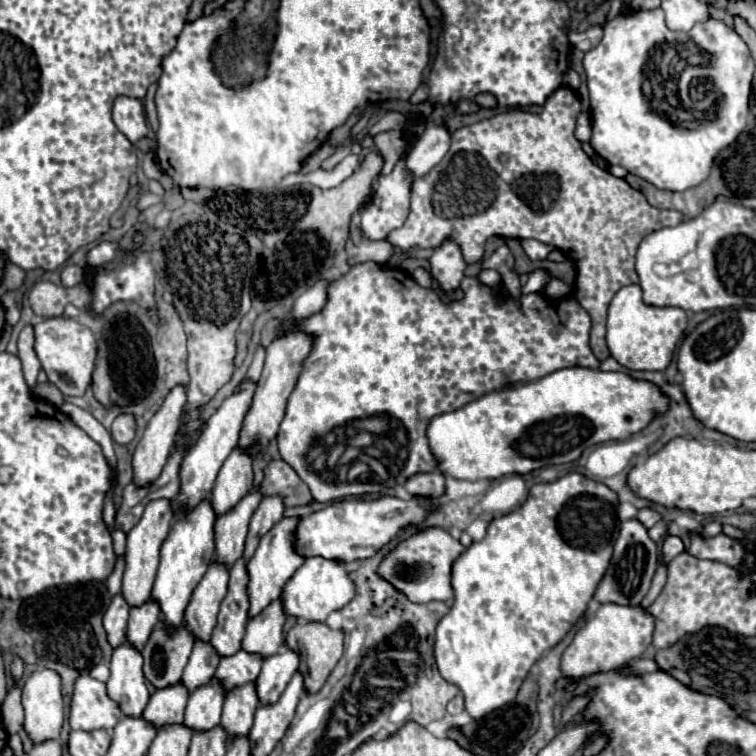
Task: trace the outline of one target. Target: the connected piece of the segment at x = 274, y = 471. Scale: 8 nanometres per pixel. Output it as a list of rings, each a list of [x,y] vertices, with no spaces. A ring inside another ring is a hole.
[[[284,460],[268,462],[268,466],[264,468],[260,492],[264,498],[266,496],[282,498],[284,506],[306,506],[314,502],[308,486]]]

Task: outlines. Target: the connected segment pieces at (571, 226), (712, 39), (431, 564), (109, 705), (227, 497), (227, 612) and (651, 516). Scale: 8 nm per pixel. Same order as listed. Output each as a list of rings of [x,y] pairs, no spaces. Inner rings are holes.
[[[562,86],[546,100],[542,114],[512,108],[488,120],[480,120],[472,126],[456,130],[452,134],[450,150],[442,162],[412,184],[410,214],[402,228],[390,232],[386,240],[404,252],[416,246],[440,248],[446,240],[454,240],[462,248],[462,256],[468,264],[480,262],[484,258],[484,242],[490,236],[533,238],[555,246],[555,249],[582,262],[582,273],[578,273],[575,281],[575,297],[592,318],[590,348],[598,360],[604,360],[610,356],[604,340],[608,304],[620,288],[638,282],[634,270],[634,254],[638,244],[648,232],[660,230],[664,226],[676,226],[684,220],[684,216],[678,210],[660,210],[648,206],[642,192],[634,190],[624,178],[616,178],[610,172],[598,168],[586,156],[580,140],[574,136],[578,114],[578,94],[572,88]]]
[[[660,8],[638,10],[634,14],[618,14],[616,18],[608,20],[608,24],[604,26],[604,36],[602,36],[600,44],[596,48],[592,48],[590,52],[586,52],[586,56],[584,56],[584,72],[586,72],[586,86],[588,86],[588,92],[590,92],[590,110],[592,110],[592,138],[590,138],[590,144],[610,164],[620,164],[622,168],[626,168],[634,176],[638,176],[638,178],[654,184],[660,190],[680,192],[680,190],[698,186],[702,180],[706,180],[708,174],[710,174],[710,168],[712,168],[712,162],[714,162],[716,154],[722,148],[730,146],[738,138],[738,134],[744,130],[744,126],[748,122],[748,114],[750,114],[750,106],[748,104],[750,104],[750,92],[752,92],[754,60],[750,56],[750,50],[746,48],[746,42],[738,36],[738,32],[734,32],[734,28],[730,28],[726,22],[722,22],[722,20],[718,20],[714,16],[710,16],[702,24],[696,24],[690,32],[674,32],[674,30],[666,28],[666,22],[664,22],[664,16],[662,16],[662,10]],[[674,40],[676,42],[688,42],[688,40],[692,40],[694,44],[698,44],[708,54],[708,62],[702,64],[702,66],[694,66],[694,64],[698,64],[698,52],[690,52],[690,48],[686,48],[686,44],[664,44],[664,42],[674,42]]]
[[[422,528],[406,540],[398,542],[380,562],[378,574],[402,592],[414,604],[428,604],[432,600],[450,600],[454,596],[450,586],[450,568],[456,556],[464,552],[464,546],[452,538],[444,528]]]
[[[88,674],[78,676],[70,702],[68,724],[72,730],[112,730],[122,718],[120,708],[106,694],[106,684],[90,678]]]
[[[232,450],[232,454],[222,464],[216,484],[212,488],[210,504],[214,504],[216,516],[224,516],[250,492],[252,488],[252,458],[242,450]]]
[[[238,560],[230,572],[228,582],[228,594],[222,600],[220,614],[218,614],[218,626],[212,632],[210,644],[214,644],[214,650],[218,656],[234,656],[238,652],[246,622],[248,622],[248,598],[246,598],[246,564],[244,560]]]
[[[642,508],[638,512],[638,522],[642,522],[646,528],[652,528],[658,520],[660,520],[660,514],[654,512],[654,510],[650,510],[650,508]]]

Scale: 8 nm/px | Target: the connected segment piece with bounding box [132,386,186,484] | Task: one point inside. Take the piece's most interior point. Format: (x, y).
(150, 456)

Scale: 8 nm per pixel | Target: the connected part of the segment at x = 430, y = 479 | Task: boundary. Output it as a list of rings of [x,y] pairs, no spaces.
[[[426,472],[426,474],[416,474],[410,480],[406,480],[404,488],[410,492],[410,496],[438,500],[446,492],[446,480],[440,472]]]

